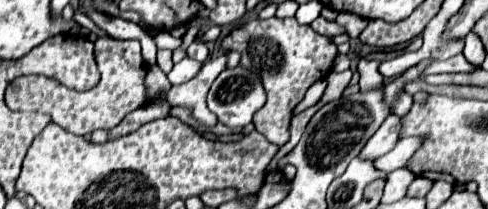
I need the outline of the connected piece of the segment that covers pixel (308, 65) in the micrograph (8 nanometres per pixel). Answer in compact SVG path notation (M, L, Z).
M296 17L248 21L224 37L224 51L238 51L242 55L240 65L260 75L266 89L266 105L254 115L254 125L258 133L276 145L288 141L292 109L304 99L312 83L324 79L332 71L338 55L332 37L316 33L310 25L300 25Z

